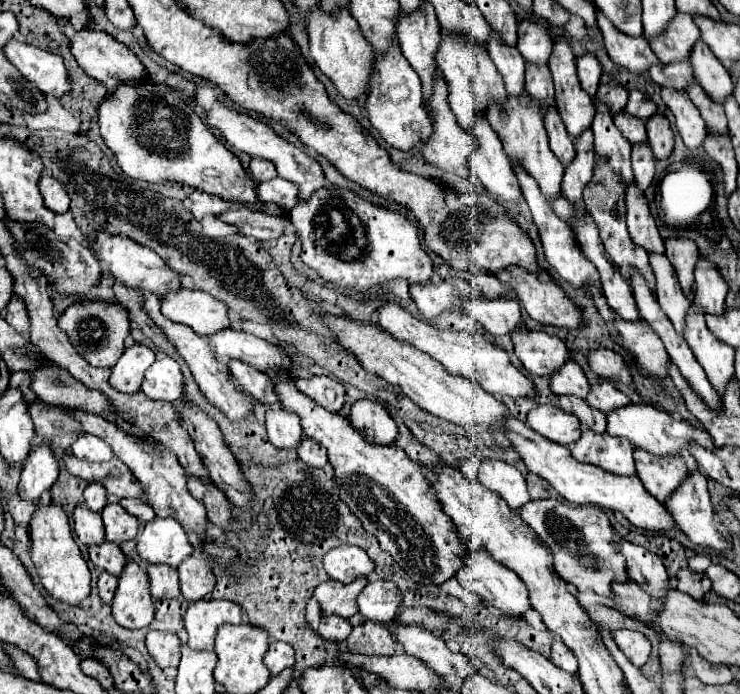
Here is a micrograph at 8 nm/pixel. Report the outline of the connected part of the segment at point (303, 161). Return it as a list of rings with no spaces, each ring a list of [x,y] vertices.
[[[216,101],[210,109],[206,109],[206,121],[208,121],[210,127],[216,127],[234,149],[244,151],[250,157],[270,159],[276,165],[278,175],[282,179],[288,179],[288,181],[294,181],[294,183],[300,185],[300,199],[306,199],[310,193],[314,193],[314,189],[324,187],[324,173],[322,173],[318,161],[312,159],[310,155],[306,155],[296,145],[278,137],[270,125],[258,121],[256,117],[250,117],[246,113],[236,113],[234,109],[226,107],[222,101]]]

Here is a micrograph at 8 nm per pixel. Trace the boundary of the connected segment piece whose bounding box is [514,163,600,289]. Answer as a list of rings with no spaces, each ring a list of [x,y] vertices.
[[[518,163],[514,165],[514,173],[516,173],[516,177],[518,177],[518,183],[520,183],[520,189],[522,189],[522,193],[524,193],[524,199],[526,199],[526,203],[530,205],[534,223],[536,223],[536,227],[538,227],[538,233],[540,233],[540,239],[542,239],[542,245],[544,245],[544,255],[546,255],[546,261],[550,263],[550,267],[552,267],[562,279],[568,279],[576,289],[590,287],[590,285],[600,287],[596,267],[594,267],[592,261],[588,261],[586,255],[582,253],[582,247],[580,247],[580,243],[576,241],[576,235],[572,233],[572,229],[566,225],[566,221],[562,221],[562,219],[552,211],[552,207],[550,207],[550,203],[546,201],[544,193],[538,189],[538,183],[534,181],[534,177],[530,177]]]

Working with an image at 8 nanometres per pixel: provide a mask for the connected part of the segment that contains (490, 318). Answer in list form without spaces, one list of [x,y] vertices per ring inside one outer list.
[[[478,291],[472,293],[472,297],[468,299],[462,299],[464,307],[474,315],[478,317],[484,325],[488,325],[486,329],[492,333],[492,335],[506,335],[506,333],[512,333],[514,327],[522,325],[520,321],[520,305],[516,299],[484,299]]]

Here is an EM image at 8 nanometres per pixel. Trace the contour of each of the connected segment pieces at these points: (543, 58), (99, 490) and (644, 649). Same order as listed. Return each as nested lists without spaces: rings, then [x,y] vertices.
[[[522,19],[518,25],[518,51],[526,61],[548,63],[552,53],[552,37],[550,29],[534,19]]]
[[[90,483],[86,487],[86,491],[84,491],[84,503],[92,511],[102,511],[104,505],[108,503],[106,501],[106,489],[102,485],[98,485],[98,483]]]
[[[614,631],[614,641],[620,651],[636,665],[642,667],[650,657],[650,641],[638,631]]]

